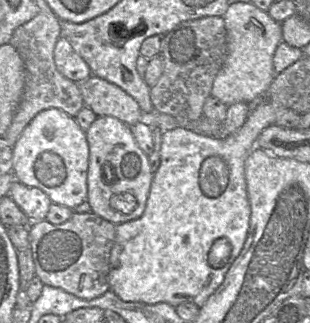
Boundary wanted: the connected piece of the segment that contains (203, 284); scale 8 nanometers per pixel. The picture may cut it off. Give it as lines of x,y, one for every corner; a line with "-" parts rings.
264,97
264,100
250,111
245,123
238,131
221,137
209,137
195,133
183,127
163,130
160,150
160,166
154,173
145,211
143,215
136,220
116,225
115,242
111,249
109,259
109,290
113,291
125,302
142,302
145,304
164,302
173,307
176,307
181,303
192,303
201,307
207,301
209,296
222,284
227,271
239,256
247,237
251,207
249,204
245,179
245,160
256,146
257,138
261,132
267,127
274,125
279,112
284,109
288,108

